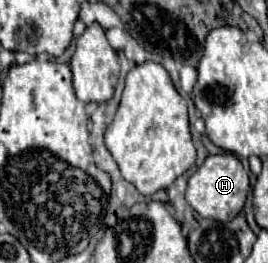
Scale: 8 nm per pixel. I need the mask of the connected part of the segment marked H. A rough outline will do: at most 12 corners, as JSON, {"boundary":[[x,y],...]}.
{"boundary":[[231,153],[209,155],[185,199],[201,217],[239,215],[249,175]]}

